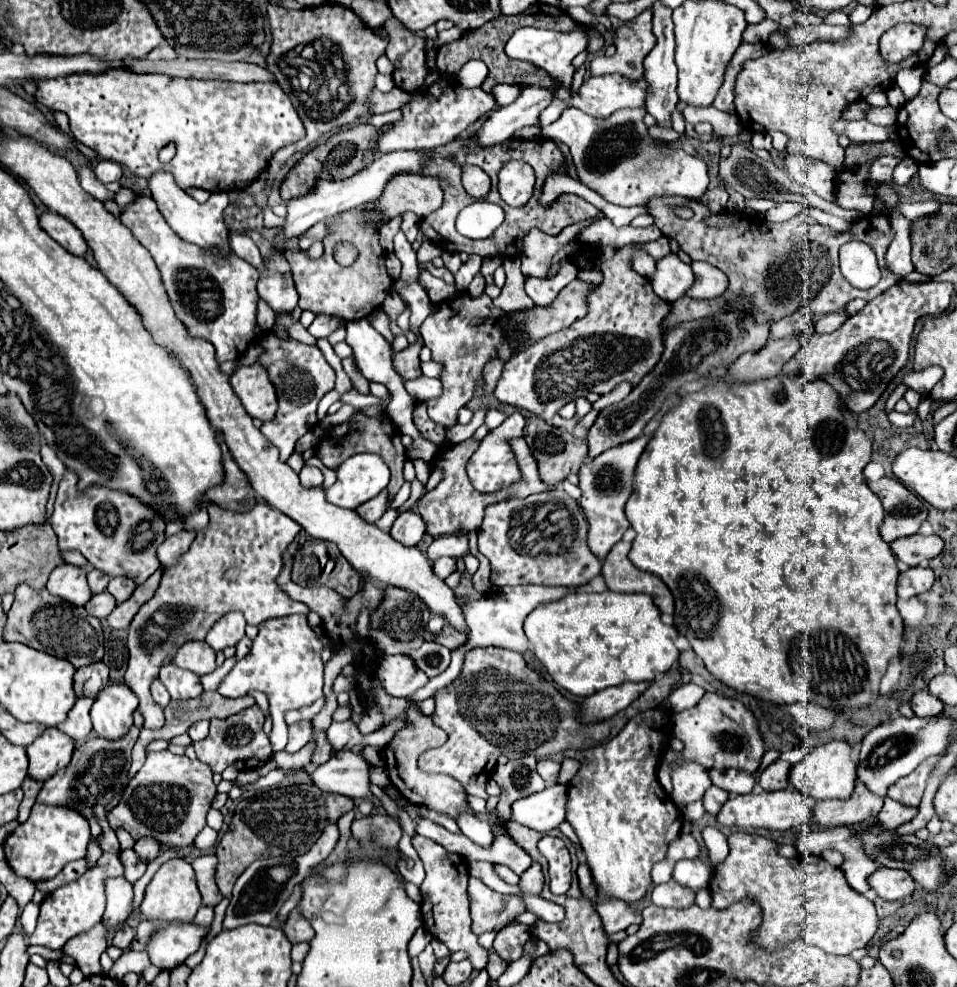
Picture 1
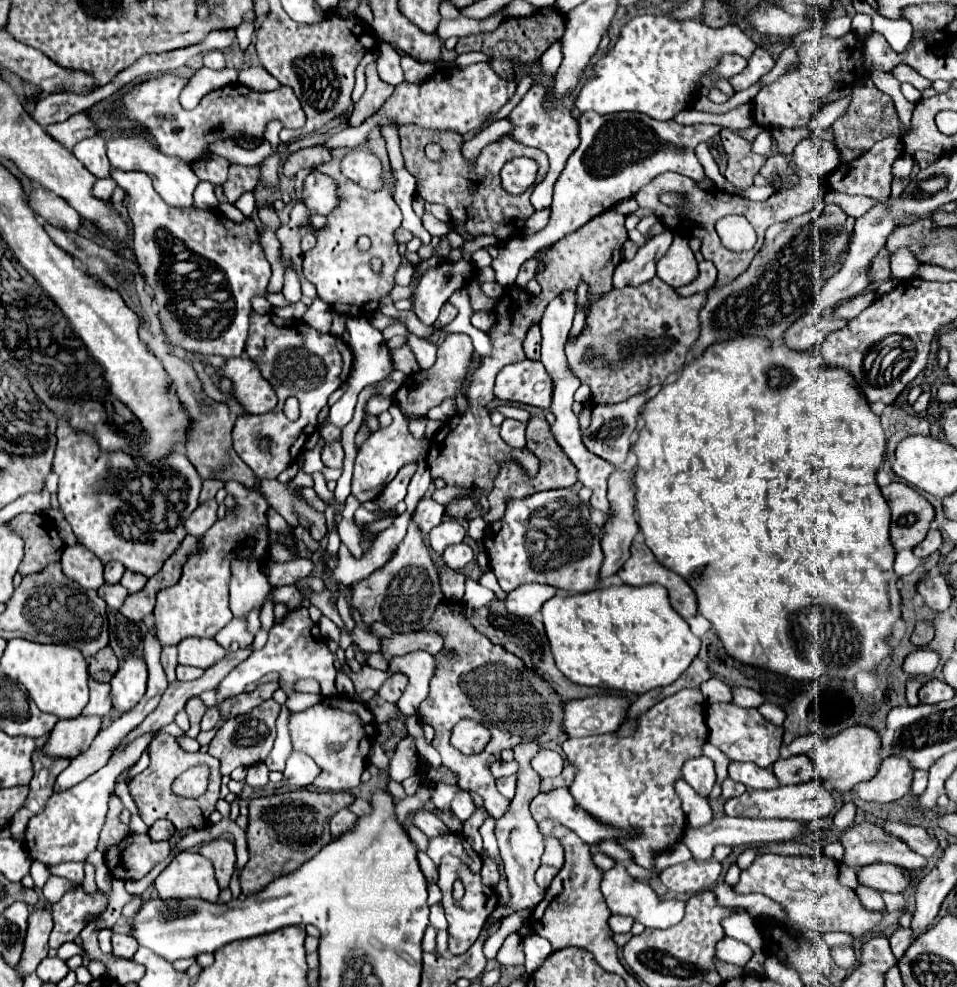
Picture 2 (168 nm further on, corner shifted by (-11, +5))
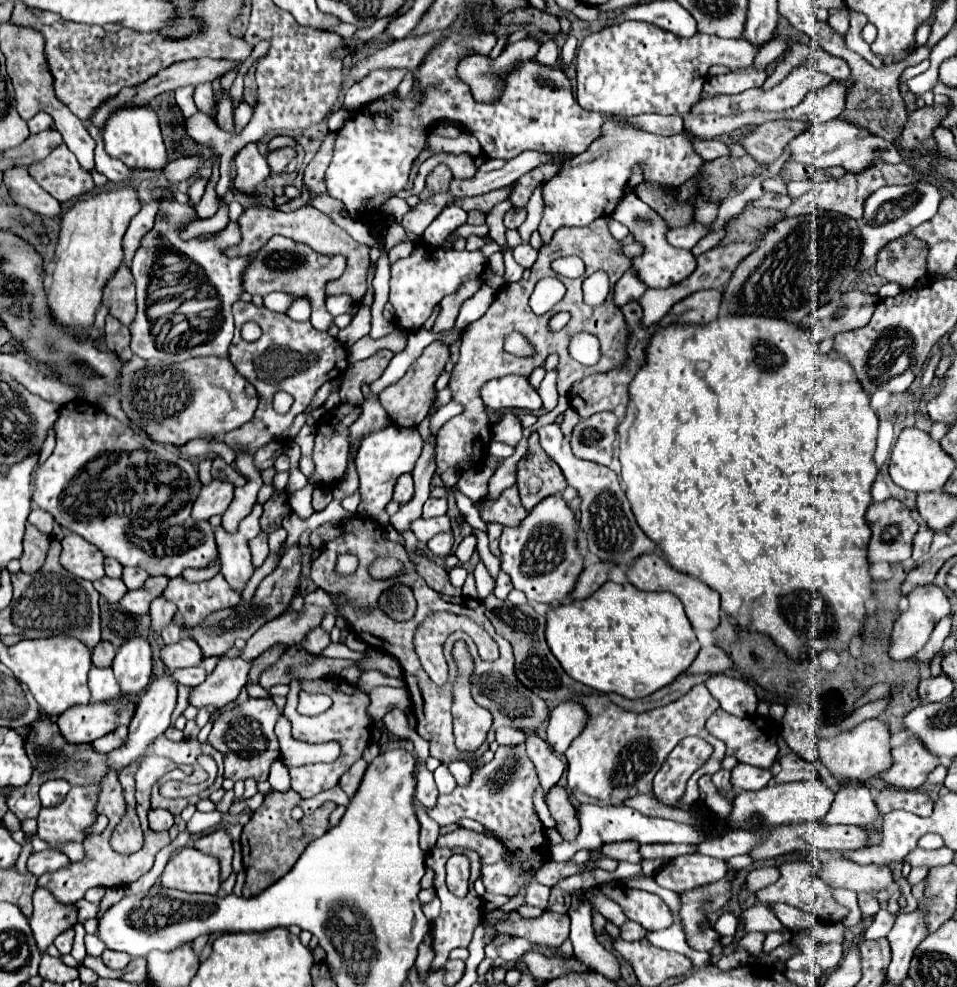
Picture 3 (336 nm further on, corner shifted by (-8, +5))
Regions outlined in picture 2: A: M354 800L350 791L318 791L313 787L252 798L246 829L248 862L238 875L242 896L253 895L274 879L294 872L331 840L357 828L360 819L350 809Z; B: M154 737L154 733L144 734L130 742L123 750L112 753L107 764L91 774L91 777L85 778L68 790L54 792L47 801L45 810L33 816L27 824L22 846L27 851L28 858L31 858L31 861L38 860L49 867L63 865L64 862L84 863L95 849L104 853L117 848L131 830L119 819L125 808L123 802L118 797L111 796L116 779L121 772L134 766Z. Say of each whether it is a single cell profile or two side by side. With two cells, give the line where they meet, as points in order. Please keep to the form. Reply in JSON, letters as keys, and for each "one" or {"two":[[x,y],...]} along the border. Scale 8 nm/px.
{"A":{"two":[[349,809],[341,808],[330,818],[329,830],[333,838]]},"B":{"two":[[111,796],[107,802],[104,824],[98,835],[96,848]]}}

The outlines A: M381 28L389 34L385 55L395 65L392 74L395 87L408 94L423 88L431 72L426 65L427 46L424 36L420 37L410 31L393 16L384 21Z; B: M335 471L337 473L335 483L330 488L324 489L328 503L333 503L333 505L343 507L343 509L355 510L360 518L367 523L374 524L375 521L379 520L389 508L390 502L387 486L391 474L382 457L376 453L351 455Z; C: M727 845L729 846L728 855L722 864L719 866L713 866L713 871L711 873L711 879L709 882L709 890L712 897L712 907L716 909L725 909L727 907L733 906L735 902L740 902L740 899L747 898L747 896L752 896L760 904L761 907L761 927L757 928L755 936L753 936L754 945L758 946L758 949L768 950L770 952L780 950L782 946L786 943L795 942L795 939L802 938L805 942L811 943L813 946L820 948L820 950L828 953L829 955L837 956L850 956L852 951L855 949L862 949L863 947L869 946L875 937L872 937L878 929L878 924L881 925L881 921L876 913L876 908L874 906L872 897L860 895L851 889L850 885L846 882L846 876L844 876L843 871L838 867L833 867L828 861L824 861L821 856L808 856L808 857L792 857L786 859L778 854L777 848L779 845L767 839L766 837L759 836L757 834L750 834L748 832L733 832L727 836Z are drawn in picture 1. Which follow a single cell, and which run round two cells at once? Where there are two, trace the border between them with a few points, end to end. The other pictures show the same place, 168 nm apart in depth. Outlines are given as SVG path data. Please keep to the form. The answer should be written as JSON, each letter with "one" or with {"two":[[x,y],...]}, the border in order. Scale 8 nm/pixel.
{"A":"one","B":{"two":[[386,489],[382,489],[355,510]]},"C":"one"}

